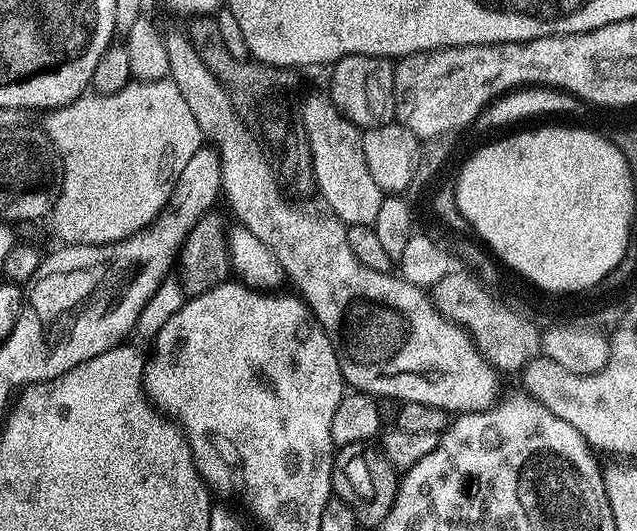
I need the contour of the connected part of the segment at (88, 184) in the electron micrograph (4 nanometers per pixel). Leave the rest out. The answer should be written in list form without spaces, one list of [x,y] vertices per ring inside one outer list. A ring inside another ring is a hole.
[[[170,78],[165,80],[132,79],[131,83],[121,90],[111,94],[84,94],[64,108],[50,109],[44,116],[47,117],[44,120],[42,117],[41,127],[53,142],[53,146],[59,150],[59,159],[63,165],[63,190],[49,213],[51,228],[60,236],[63,244],[112,244],[137,234],[143,228],[148,228],[170,205],[177,178],[181,178],[181,170],[185,170],[189,158],[193,158],[193,154],[197,154],[197,150],[205,144],[201,126],[197,126],[197,118],[193,118],[185,98],[181,98],[181,90],[177,90],[177,86]]]

